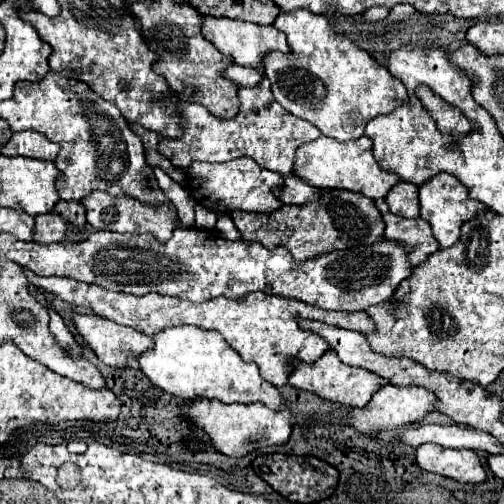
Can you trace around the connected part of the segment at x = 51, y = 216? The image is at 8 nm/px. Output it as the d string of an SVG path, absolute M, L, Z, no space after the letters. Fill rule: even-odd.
M56 211L36 215L34 217L34 242L38 244L51 244L62 241L68 235L68 221Z

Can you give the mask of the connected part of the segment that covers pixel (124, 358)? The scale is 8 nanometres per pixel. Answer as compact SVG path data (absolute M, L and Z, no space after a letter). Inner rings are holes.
M74 313L72 321L84 343L98 355L102 363L110 367L128 367L136 353L152 347L152 339L148 335L98 315Z

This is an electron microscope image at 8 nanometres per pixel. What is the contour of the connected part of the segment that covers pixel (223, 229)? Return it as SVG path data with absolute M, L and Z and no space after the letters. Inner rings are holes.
M220 215L214 229L216 229L218 235L224 237L224 239L230 239L230 241L238 241L238 239L240 239L240 233L236 231L236 227L234 227L230 215Z

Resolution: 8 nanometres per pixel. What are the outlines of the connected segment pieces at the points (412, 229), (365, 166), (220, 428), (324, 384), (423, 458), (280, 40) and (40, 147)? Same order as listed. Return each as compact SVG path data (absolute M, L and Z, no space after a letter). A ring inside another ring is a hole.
M384 213L382 215L384 225L386 225L386 237L394 239L394 241L402 241L410 253L410 265L416 267L418 263L422 263L428 255L438 251L438 241L432 235L428 221L424 221L422 217L416 219L404 219L392 213Z
M320 135L316 141L304 143L296 151L292 173L318 189L348 189L358 191L370 199L386 197L386 193L400 181L398 175L382 171L372 155L372 141L368 137L358 137L352 141L334 141Z
M194 399L194 403L188 407L188 417L196 421L198 427L210 435L212 445L228 457L242 457L268 445L284 445L294 427L294 415L290 409L272 411L262 403L224 405L222 401L214 399Z
M328 349L316 363L304 363L304 361L292 361L292 373L288 377L288 383L292 387L304 389L304 391L312 391L322 399L334 401L334 403L342 403L342 405L350 405L350 407L366 407L370 397L386 383L380 375L372 373L372 371L364 371L360 367L350 367L344 365L334 349Z
M424 443L416 449L416 463L430 473L438 473L460 483L480 483L486 479L486 473L480 465L480 459L470 449L444 449L434 443Z
M202 15L202 35L210 39L216 49L224 55L228 55L234 63L240 65L256 65L262 67L262 55L268 51L282 51L288 53L288 43L286 35L280 33L272 25L256 25L248 21L238 21L238 19L228 19L228 17L214 17L214 15Z
M16 131L10 141L2 147L2 155L22 155L22 157L34 157L34 159L46 159L54 161L60 151L60 145L50 141L40 131Z

